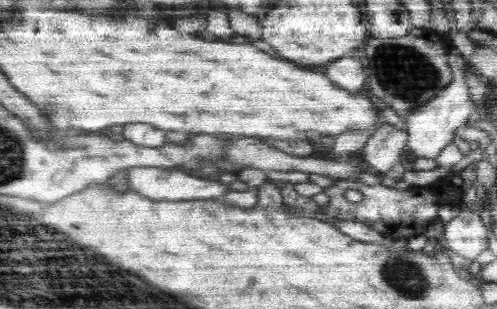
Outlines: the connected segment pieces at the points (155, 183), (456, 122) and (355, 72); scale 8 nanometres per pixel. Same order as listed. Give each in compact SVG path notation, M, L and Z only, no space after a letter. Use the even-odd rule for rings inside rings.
M132 167L127 179L130 188L156 200L223 198L233 192L228 184L198 178L178 168Z
M450 47L446 58L452 71L450 86L438 98L434 98L430 104L426 104L418 112L410 114L406 120L409 134L406 143L406 153L412 159L426 158L426 160L436 161L440 156L440 152L447 146L450 146L450 144L453 144L452 140L454 140L456 129L465 124L468 116L481 110L480 106L474 106L470 98L468 86L464 78L466 63L461 52L455 47Z
M334 60L328 70L326 70L326 80L346 92L348 96L358 96L358 94L364 93L364 84L366 84L366 72L364 72L364 66L356 60Z

